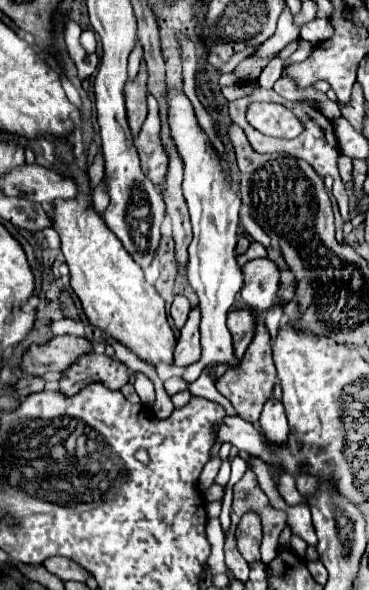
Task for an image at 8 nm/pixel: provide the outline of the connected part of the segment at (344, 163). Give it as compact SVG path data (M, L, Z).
M339 154L337 166L339 166L341 180L343 180L343 182L349 182L349 180L351 180L351 158L349 158L349 156L345 156L345 154Z

